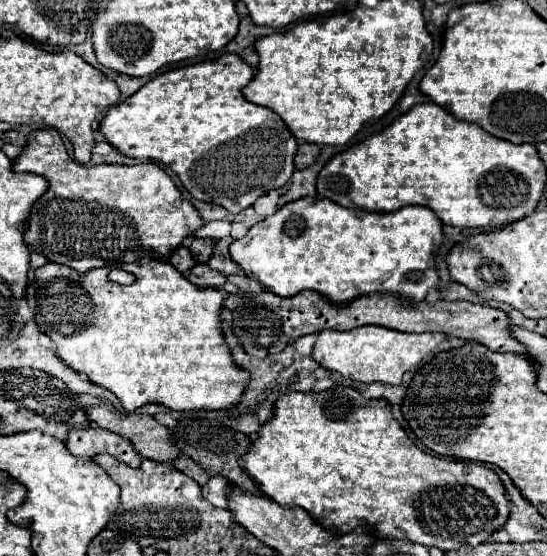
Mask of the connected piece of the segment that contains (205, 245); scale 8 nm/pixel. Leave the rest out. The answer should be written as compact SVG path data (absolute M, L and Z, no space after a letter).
M193 238L189 250L193 252L193 258L197 262L207 262L213 256L215 240L211 240L211 238Z

